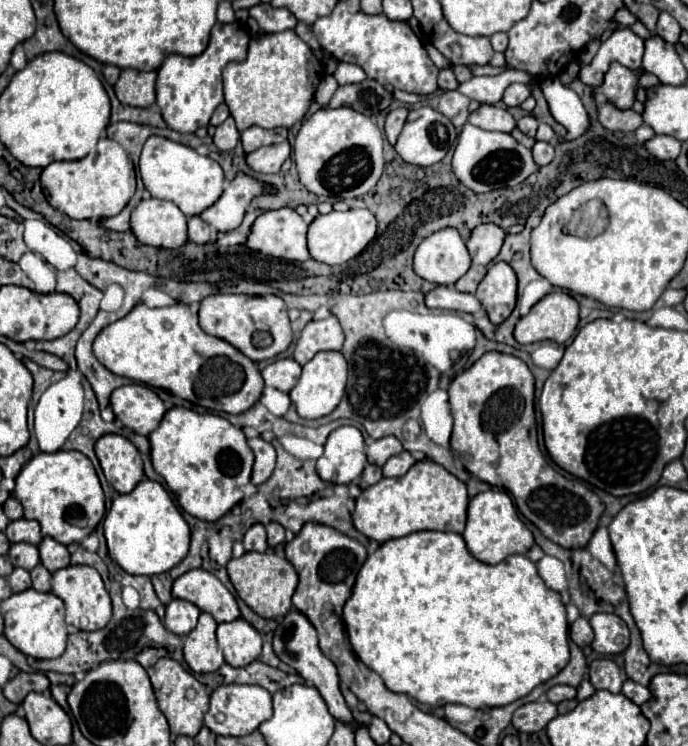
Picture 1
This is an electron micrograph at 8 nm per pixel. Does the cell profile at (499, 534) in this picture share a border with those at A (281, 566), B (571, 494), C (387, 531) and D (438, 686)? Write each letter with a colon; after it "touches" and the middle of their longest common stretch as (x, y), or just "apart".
A: apart
B: touches (511, 497)
C: touches (466, 516)
D: touches (484, 561)

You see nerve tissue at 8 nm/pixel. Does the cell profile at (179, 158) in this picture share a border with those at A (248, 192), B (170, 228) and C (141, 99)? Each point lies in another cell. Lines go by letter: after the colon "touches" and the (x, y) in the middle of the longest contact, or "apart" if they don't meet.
A: touches (215, 202)
B: touches (169, 201)
C: apart

